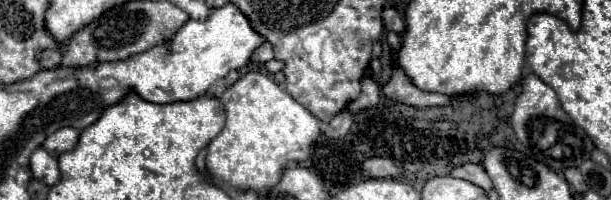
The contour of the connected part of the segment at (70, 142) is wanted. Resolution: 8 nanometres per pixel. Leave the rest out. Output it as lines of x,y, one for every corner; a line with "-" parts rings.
66,126
66,128
60,128
58,132
50,134
50,136
44,140
42,148
44,148
50,156
60,156
62,152
72,150
72,148
76,146
76,140
78,140
78,130

